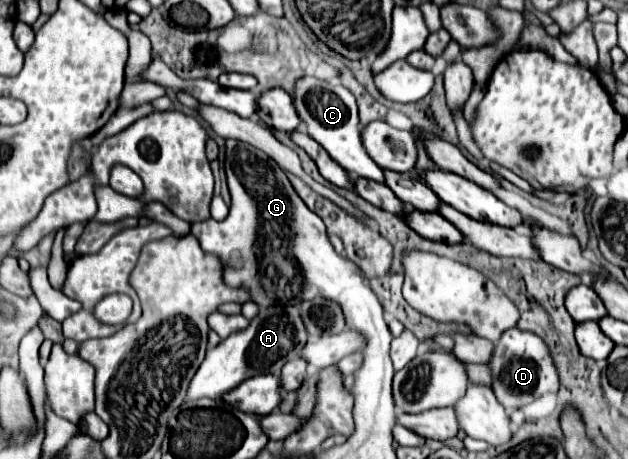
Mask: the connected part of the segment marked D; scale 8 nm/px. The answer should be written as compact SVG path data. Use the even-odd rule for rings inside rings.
M508 329L502 339L496 343L494 347L494 355L490 359L490 365L492 365L492 391L496 395L496 399L510 411L512 407L514 409L522 409L526 407L528 403L534 401L534 397L540 397L544 393L556 393L558 387L560 387L560 377L558 377L558 371L556 371L556 365L554 365L554 359L548 351L548 345L536 335L536 333L530 333L530 331L522 331L522 329Z

